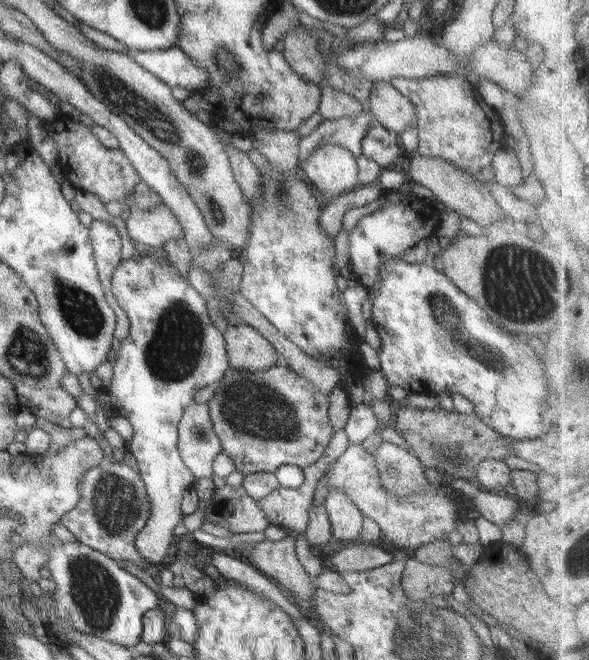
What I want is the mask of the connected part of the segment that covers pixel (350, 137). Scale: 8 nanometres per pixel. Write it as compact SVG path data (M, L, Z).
M367 107L352 117L342 117L334 120L324 120L312 133L301 137L298 146L299 162L306 161L308 155L318 149L322 143L338 144L350 151L355 157L363 154L363 144L366 132L376 124L373 112Z

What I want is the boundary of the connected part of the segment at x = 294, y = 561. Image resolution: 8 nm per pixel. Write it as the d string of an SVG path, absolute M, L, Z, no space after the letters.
M289 532L286 537L277 541L266 538L262 542L257 542L254 547L250 547L249 553L252 556L250 563L264 575L278 580L286 590L292 592L298 601L306 600L312 605L314 591L317 587L314 586L310 576L296 556L296 538L295 533Z

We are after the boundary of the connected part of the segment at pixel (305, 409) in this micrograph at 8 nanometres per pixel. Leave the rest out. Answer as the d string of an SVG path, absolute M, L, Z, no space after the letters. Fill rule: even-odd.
M281 363L252 373L229 368L214 387L215 396L209 401L212 429L222 443L222 452L232 458L244 477L258 472L274 473L286 464L303 470L312 467L325 454L335 434L328 416L328 396L322 395L308 380Z

